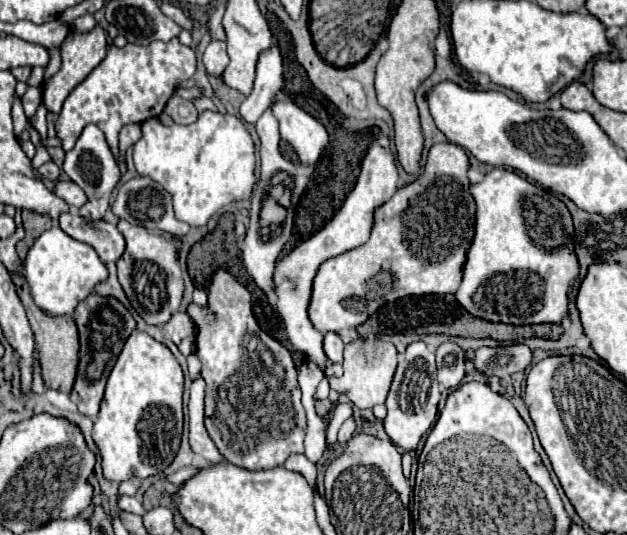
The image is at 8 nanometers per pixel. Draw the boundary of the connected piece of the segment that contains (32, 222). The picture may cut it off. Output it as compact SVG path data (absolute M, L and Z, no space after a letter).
M24 210L24 212L22 212L22 224L24 224L26 236L24 236L24 240L20 240L18 246L16 246L18 254L26 254L28 248L32 246L32 242L34 242L44 230L48 230L48 228L52 226L52 220L50 220L48 216L42 216L42 214L34 214L34 212L30 212L30 210Z

